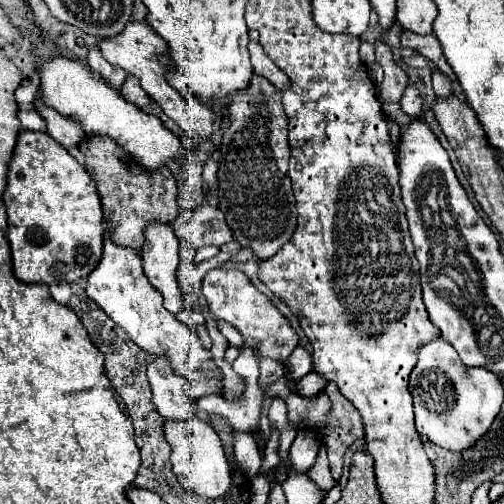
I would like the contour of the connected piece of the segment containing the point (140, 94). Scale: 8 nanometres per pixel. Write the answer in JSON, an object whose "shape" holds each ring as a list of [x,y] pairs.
{"shape":[[[131,74],[125,78],[119,94],[121,94],[125,100],[133,102],[135,106],[139,106],[139,108],[143,108],[143,106],[147,106],[147,104],[151,102],[151,98],[149,98],[149,96],[145,94],[145,90],[139,86],[139,80],[137,80],[135,76],[131,76]]]}

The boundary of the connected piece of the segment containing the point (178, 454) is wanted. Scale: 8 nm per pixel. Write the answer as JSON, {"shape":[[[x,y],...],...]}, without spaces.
{"shape":[[[195,416],[189,420],[167,420],[163,426],[163,432],[165,432],[165,440],[171,446],[173,472],[183,484],[183,488],[205,498],[225,496],[231,484],[231,472],[217,432],[205,420]]]}

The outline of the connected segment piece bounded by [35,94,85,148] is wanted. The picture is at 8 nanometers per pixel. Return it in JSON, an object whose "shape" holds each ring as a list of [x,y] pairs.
{"shape":[[[37,94],[37,108],[41,112],[41,116],[47,120],[47,134],[51,134],[59,144],[63,144],[65,148],[73,148],[79,146],[85,138],[83,130],[79,128],[79,124],[75,124],[75,120],[67,120],[65,116],[59,116],[59,112],[55,112],[53,108],[45,108],[43,102],[39,100],[41,96]]]}

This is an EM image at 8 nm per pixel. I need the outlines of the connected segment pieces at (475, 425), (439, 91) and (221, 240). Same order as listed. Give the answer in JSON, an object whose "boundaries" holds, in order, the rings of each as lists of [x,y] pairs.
{"boundaries":[[[[441,338],[421,348],[419,362],[409,378],[409,392],[413,396],[417,432],[447,450],[463,450],[475,444],[489,430],[503,404],[499,376],[481,366],[463,366],[455,348]]],[[[439,70],[433,72],[433,90],[439,98],[447,98],[447,96],[453,96],[453,88],[451,88],[451,82],[445,74],[441,74]]],[[[179,204],[173,230],[179,238],[181,256],[195,254],[203,246],[223,246],[233,240],[223,212],[211,204],[201,204],[193,210],[185,210]]]]}

